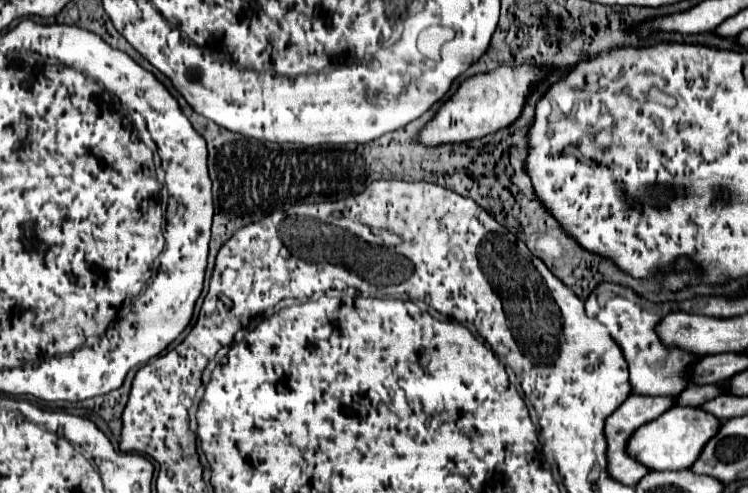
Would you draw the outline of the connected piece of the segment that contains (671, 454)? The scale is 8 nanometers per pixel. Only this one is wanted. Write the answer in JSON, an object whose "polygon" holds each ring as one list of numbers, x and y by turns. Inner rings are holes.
{"polygon":[[677,405,665,411,665,415,653,419,653,423,645,423,637,431,633,431,627,443,627,453,631,455,631,459,637,459,637,463,649,467,649,471,681,471,695,463,705,443,717,433,719,425,719,419,697,407]]}

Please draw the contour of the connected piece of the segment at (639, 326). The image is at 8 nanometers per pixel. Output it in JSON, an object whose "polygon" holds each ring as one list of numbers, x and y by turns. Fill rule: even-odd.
{"polygon":[[601,283,587,299,585,299,585,315,589,319,599,321,601,325,607,327,609,335,613,341,621,347,625,361,629,365,629,383,633,387,631,395,677,395,681,393,689,381,687,381,687,367,693,363,697,357,685,351,677,351,677,347,665,347,657,333,655,325,663,319,665,313,675,309,677,301,667,301,667,303,653,303,639,293,635,293,629,287,615,285,615,283]]}

